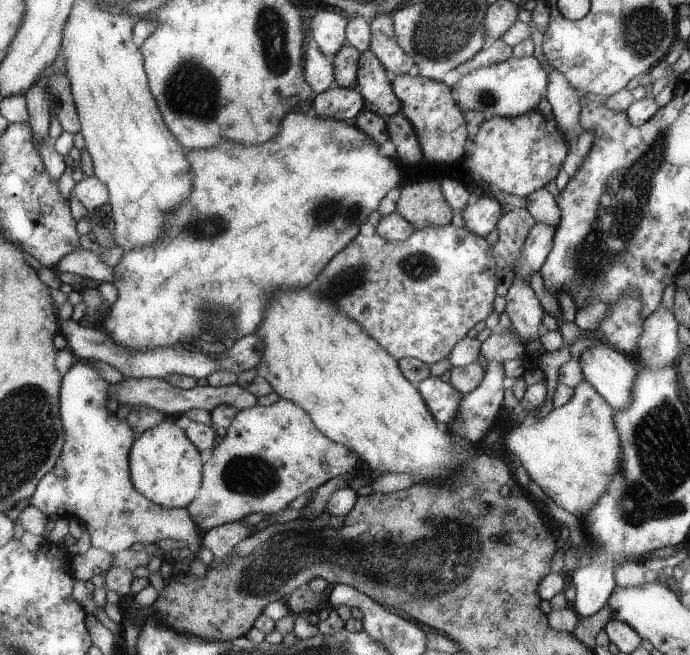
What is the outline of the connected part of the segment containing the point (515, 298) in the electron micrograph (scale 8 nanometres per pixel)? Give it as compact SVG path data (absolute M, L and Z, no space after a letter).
M516 279L508 289L505 299L506 314L510 317L512 328L518 336L524 338L527 344L538 339L546 330L542 325L545 310L530 283Z

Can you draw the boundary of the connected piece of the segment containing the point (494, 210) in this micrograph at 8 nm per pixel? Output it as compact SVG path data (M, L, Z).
M484 195L481 198L475 198L466 205L462 216L466 227L478 236L486 237L497 227L497 222L504 213L505 210L499 200L491 195Z

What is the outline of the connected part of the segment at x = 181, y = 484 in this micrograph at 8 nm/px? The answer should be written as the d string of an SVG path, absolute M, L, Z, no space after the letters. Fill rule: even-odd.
M166 418L158 426L143 432L135 440L130 452L131 477L135 487L154 504L169 509L186 509L203 486L202 460L195 443L187 436L175 418Z

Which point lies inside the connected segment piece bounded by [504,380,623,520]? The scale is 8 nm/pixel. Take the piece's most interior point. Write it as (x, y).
(572, 454)

